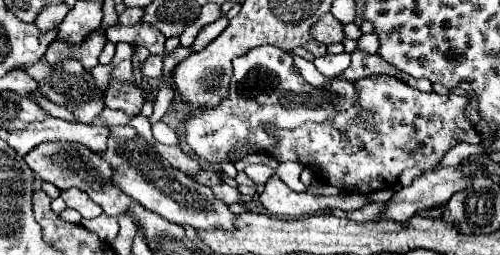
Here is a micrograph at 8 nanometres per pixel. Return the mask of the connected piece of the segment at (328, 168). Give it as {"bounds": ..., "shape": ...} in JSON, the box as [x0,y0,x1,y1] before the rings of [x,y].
{"bounds":[269,75,473,195],"shape":[[[387,75],[365,77],[365,79],[355,81],[355,85],[357,85],[357,93],[359,93],[359,103],[375,111],[371,121],[367,121],[365,125],[351,123],[343,131],[333,129],[331,121],[325,121],[325,123],[307,121],[305,125],[301,125],[299,129],[293,129],[293,131],[271,129],[271,133],[275,133],[275,137],[279,139],[279,143],[269,153],[281,163],[283,161],[301,163],[303,167],[311,169],[319,181],[333,185],[341,191],[369,195],[369,193],[375,193],[375,191],[381,191],[381,189],[391,189],[397,183],[397,177],[401,175],[403,169],[409,169],[409,167],[415,167],[415,165],[421,167],[423,171],[435,169],[435,165],[443,159],[443,155],[453,145],[457,145],[455,131],[473,127],[471,121],[463,115],[463,107],[469,103],[469,97],[465,97],[465,95],[423,93],[423,91],[411,89],[403,81],[397,81],[395,77],[387,77]]]}

